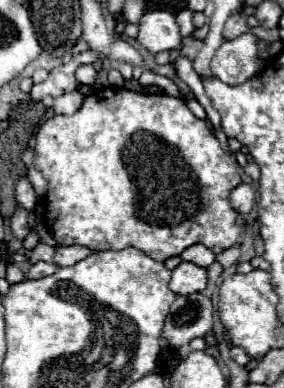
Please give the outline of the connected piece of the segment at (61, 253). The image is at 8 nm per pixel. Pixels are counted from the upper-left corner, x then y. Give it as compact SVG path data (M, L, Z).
M72 245L72 247L56 247L54 253L54 263L58 267L70 267L76 265L78 261L86 259L92 251L88 247L80 247L80 245Z

